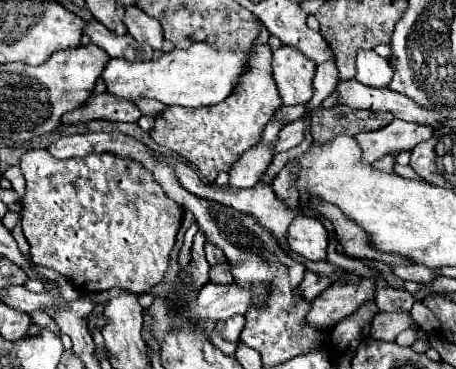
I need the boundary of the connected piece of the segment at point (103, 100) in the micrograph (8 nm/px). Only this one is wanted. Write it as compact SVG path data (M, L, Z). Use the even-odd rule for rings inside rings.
M109 93L89 97L89 103L73 109L63 117L63 123L79 123L79 121L93 121L93 119L107 119L107 121L129 121L137 123L141 111L135 103L117 99Z

